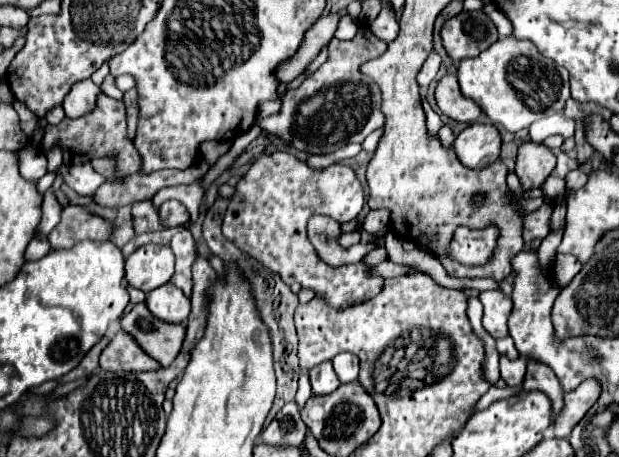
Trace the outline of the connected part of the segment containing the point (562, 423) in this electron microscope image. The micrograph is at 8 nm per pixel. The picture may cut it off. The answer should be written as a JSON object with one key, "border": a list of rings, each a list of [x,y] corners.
{"border":[[[595,377],[585,379],[577,389],[565,395],[565,407],[555,419],[555,437],[567,439],[573,427],[585,417],[585,413],[593,407],[593,403],[601,395],[601,385]]]}

